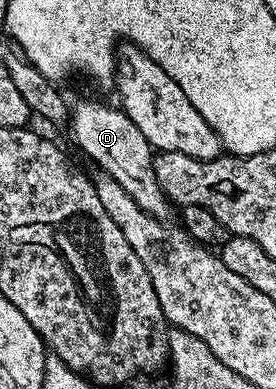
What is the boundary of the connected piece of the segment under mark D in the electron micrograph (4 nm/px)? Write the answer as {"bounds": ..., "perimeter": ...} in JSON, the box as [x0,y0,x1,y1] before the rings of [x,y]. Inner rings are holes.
{"bounds":[69,101,171,220],"perimeter":[[[83,101],[77,105],[74,104],[70,114],[69,131],[72,131],[78,147],[87,155],[86,158],[109,171],[113,179],[125,189],[127,195],[133,197],[133,201],[137,202],[141,209],[145,209],[155,219],[166,220],[169,217],[167,215],[171,209],[171,202],[156,180],[153,148],[142,136],[141,129],[129,120],[122,108],[113,105],[111,107],[97,101]]]}

